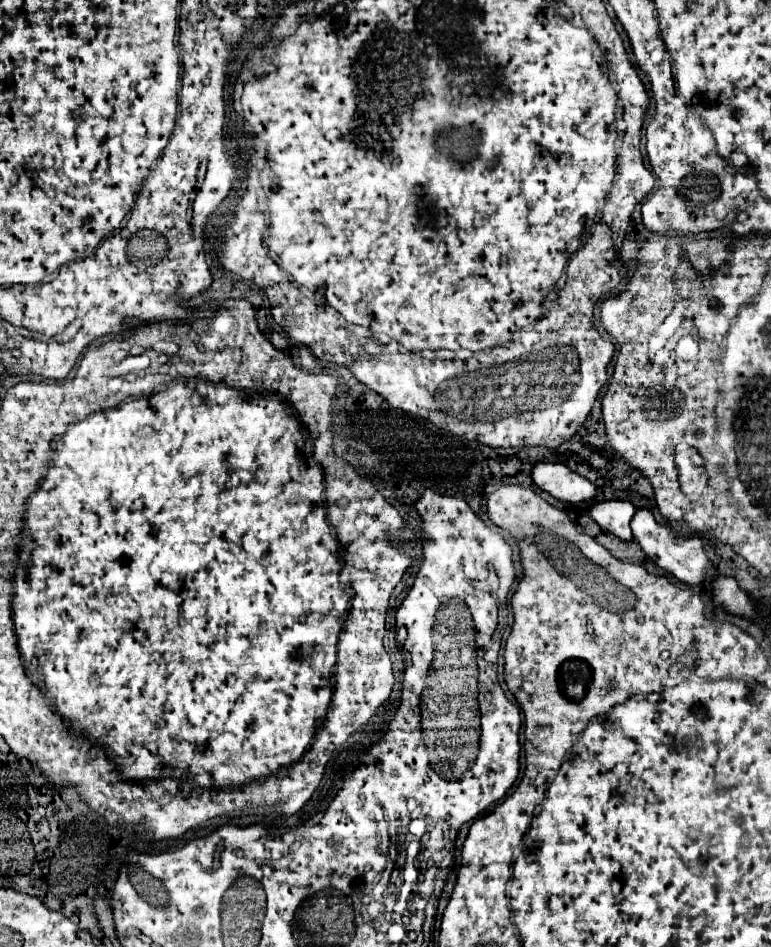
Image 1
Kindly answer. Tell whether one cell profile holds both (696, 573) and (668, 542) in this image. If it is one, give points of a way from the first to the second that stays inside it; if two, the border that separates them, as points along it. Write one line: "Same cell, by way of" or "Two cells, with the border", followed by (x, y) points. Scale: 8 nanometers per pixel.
Same cell, by way of (696, 572)

